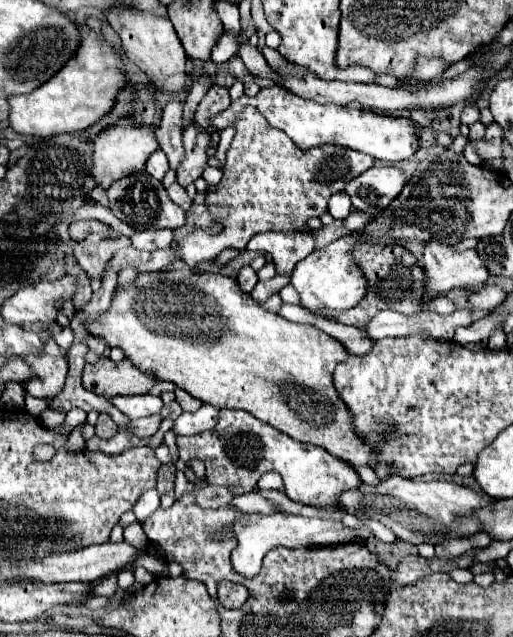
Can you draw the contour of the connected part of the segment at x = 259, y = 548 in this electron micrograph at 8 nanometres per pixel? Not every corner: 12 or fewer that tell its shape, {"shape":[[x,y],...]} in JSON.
{"shape":[[248,514],[232,528],[232,568],[254,578],[276,546],[376,540],[344,522]]}

